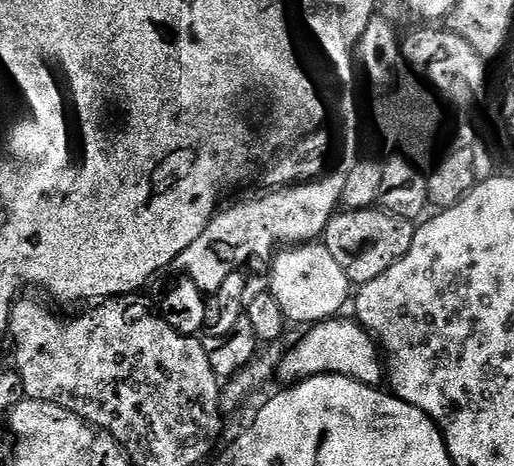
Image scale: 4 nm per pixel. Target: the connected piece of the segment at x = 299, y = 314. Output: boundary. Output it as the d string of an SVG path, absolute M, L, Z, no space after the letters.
M297 243L292 247L282 248L278 253L272 258L273 274L269 277L267 289L290 322L298 321L299 324L305 325L301 327L309 327L318 321L336 318L340 314L337 312L348 301L350 304L350 279L345 269L339 267L335 255L327 251L325 244Z

